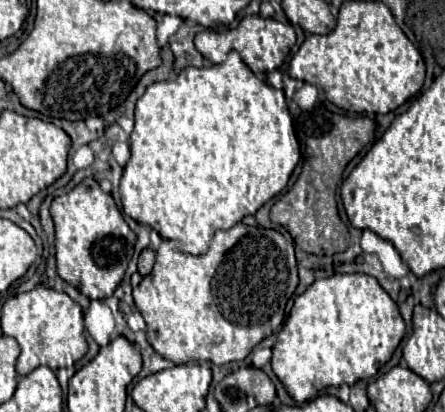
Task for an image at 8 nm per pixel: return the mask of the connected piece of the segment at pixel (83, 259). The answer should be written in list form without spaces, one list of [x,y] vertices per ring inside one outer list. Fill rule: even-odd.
[[[84,178],[74,190],[52,200],[50,214],[56,226],[56,262],[58,262],[60,278],[74,284],[90,300],[104,300],[112,296],[112,292],[116,290],[128,268],[128,260],[132,258],[134,242],[136,242],[136,234],[124,222],[114,198],[102,192],[102,188],[94,178]]]

